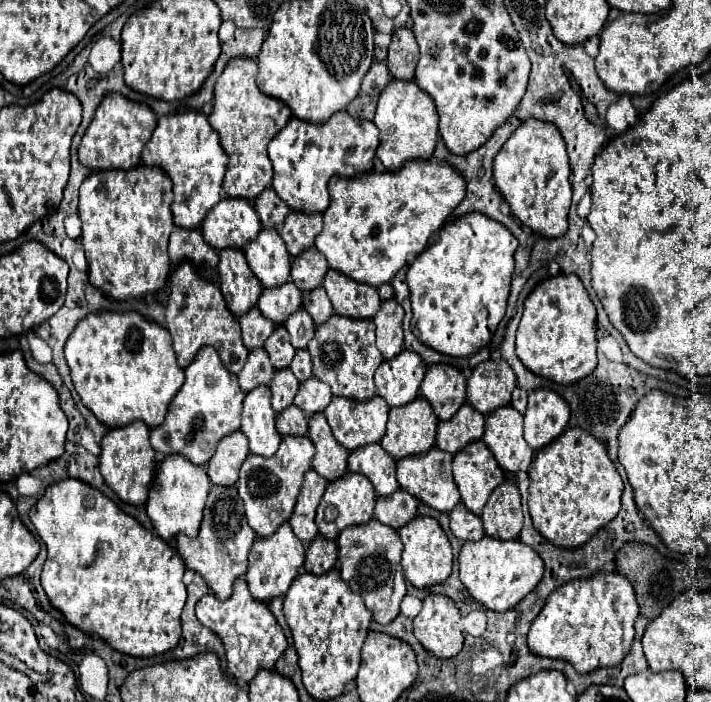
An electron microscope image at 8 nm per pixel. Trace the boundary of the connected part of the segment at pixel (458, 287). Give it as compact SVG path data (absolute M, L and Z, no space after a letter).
M464 214L448 222L436 244L416 256L406 274L420 342L448 356L470 356L486 346L506 312L516 248L514 234L484 214Z

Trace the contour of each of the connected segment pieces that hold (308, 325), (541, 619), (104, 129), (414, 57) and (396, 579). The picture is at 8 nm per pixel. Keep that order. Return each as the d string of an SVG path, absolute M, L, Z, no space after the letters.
M298 308L286 322L284 326L288 328L290 336L292 336L292 346L298 350L298 348L306 348L306 344L312 340L314 336L314 320L310 318L310 314L306 314L304 308Z
M598 572L590 578L572 580L550 594L530 626L528 646L538 656L568 660L580 674L596 668L612 668L630 650L636 616L638 604L630 580L618 572Z
M112 92L108 94L100 106L96 108L94 120L90 122L86 134L82 136L80 148L78 148L78 160L90 168L90 170L128 170L140 164L140 154L144 144L150 140L154 128L156 128L156 114L150 106L128 100L126 96Z
M396 28L388 46L388 70L398 80L412 80L418 62L418 44L410 28Z
M372 518L366 524L348 526L338 536L338 556L340 556L340 574L348 586L358 592L366 606L372 610L374 620L380 624L392 622L400 612L400 600L406 594L406 580L400 568L402 542L394 528Z

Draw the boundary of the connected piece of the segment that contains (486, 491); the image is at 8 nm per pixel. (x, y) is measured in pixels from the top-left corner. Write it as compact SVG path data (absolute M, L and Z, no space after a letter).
M482 440L470 442L454 454L452 474L462 502L470 512L480 514L492 490L504 480L504 470Z

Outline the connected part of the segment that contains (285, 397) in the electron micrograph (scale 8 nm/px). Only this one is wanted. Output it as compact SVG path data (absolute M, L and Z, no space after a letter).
M282 368L274 372L274 378L270 382L270 392L272 392L272 410L280 414L284 408L288 408L298 392L298 378L292 374L290 368Z

